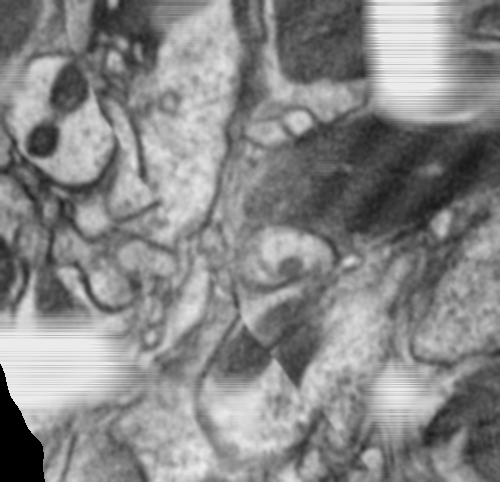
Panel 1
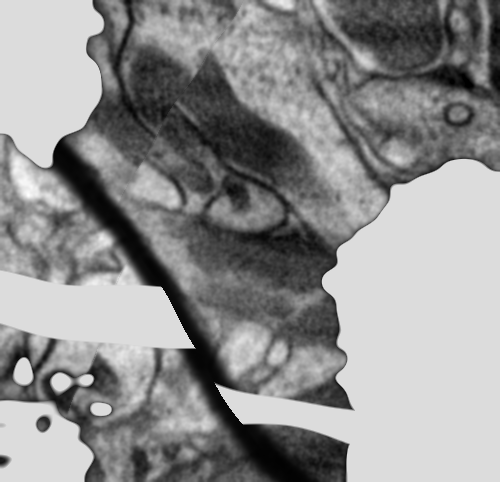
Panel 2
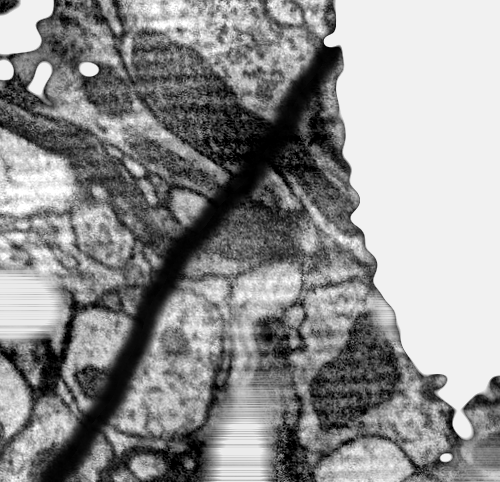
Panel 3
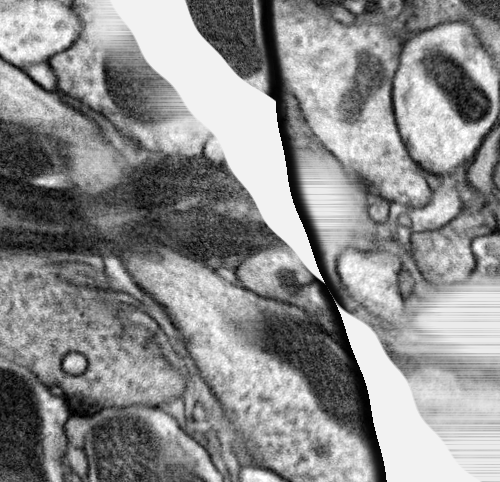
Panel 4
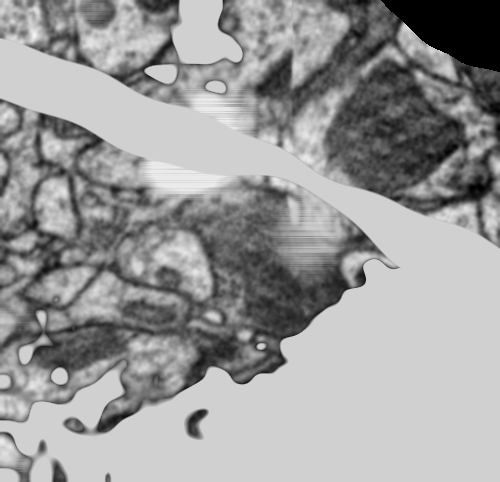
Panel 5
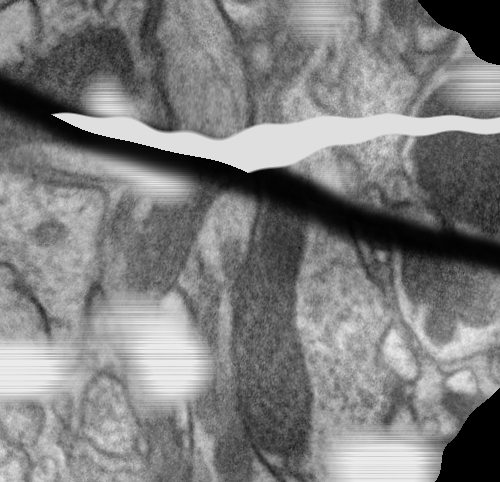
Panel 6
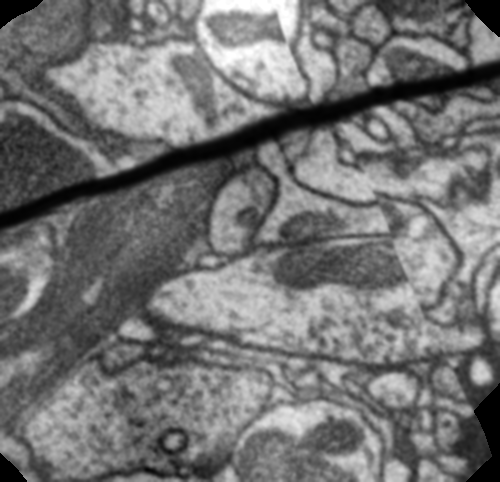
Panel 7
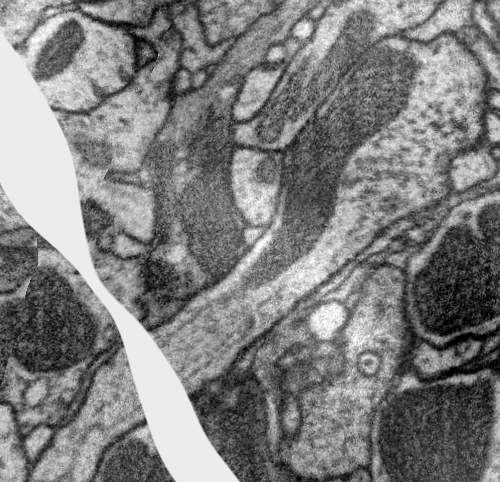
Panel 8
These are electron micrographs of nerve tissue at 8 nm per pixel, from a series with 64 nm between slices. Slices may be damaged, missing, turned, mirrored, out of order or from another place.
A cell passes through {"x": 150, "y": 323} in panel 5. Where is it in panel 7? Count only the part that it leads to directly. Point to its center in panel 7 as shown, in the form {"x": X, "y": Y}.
{"x": 298, "y": 214}

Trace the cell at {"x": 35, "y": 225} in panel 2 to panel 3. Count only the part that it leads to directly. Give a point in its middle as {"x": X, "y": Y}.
{"x": 0, "y": 252}

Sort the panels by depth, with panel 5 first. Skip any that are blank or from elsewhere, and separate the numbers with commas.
5, 1, 7, 4, 2, 8, 6, 3

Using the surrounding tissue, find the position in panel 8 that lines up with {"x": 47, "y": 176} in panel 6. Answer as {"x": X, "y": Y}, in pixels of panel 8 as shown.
{"x": 15, "y": 229}

